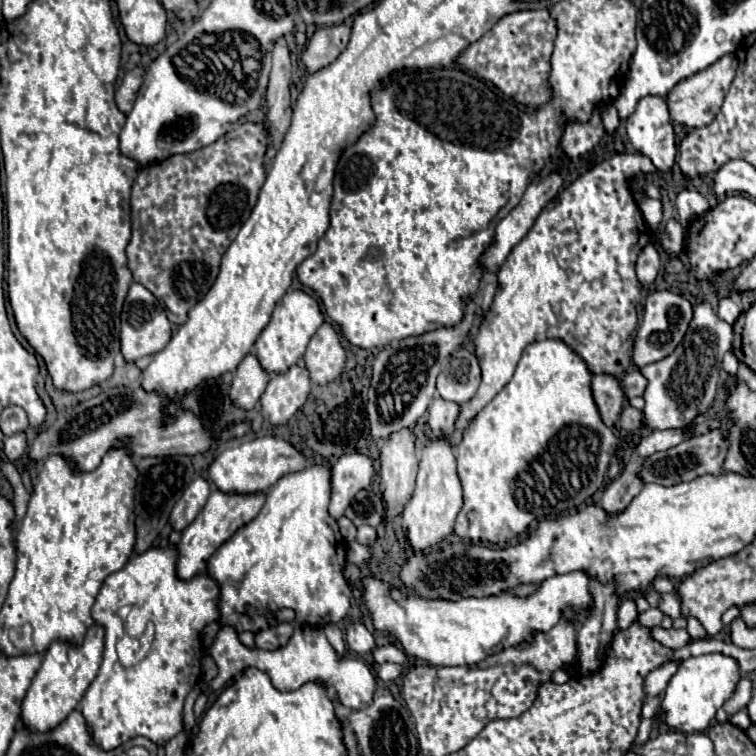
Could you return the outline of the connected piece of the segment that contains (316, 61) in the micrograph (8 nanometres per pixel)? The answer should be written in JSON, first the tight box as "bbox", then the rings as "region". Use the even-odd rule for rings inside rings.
{"bbox":[302,24,350,74],"region":[[[346,24],[324,26],[314,30],[302,52],[302,64],[306,66],[308,74],[314,74],[330,66],[344,52],[348,40],[350,40],[350,28]]]}

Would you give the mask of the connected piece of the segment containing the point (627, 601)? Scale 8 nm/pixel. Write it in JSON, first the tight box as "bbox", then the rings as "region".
{"bbox":[618,598,638,630],"region":[[[624,598],[620,602],[620,610],[618,610],[618,628],[626,630],[636,618],[638,618],[638,612],[636,612],[634,600],[632,598]]]}

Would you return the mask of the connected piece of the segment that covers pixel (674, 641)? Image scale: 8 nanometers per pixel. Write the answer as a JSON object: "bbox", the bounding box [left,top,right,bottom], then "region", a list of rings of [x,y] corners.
{"bbox":[652,626,692,650],"region":[[[660,626],[652,628],[652,636],[666,648],[670,650],[678,650],[678,648],[684,648],[686,644],[692,642],[688,630],[676,630],[676,628],[670,628],[670,630],[664,630]]]}

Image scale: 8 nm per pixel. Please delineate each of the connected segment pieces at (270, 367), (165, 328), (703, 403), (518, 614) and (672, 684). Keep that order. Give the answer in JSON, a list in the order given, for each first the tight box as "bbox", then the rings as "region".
[{"bbox":[254,290,324,374],"region":[[[302,290],[286,292],[284,298],[276,304],[270,324],[262,330],[262,334],[258,336],[258,340],[254,344],[256,358],[258,358],[260,366],[268,374],[282,374],[288,368],[292,368],[294,364],[298,364],[298,360],[302,358],[310,338],[322,326],[322,322],[324,322],[324,316],[320,312],[320,306],[310,294],[306,294]]]},{"bbox":[120,284,172,362],"region":[[[132,284],[124,302],[122,310],[122,326],[120,326],[120,344],[122,344],[122,356],[126,362],[136,362],[138,358],[152,356],[160,352],[172,336],[172,326],[166,318],[166,312],[162,304],[142,286],[142,284]]]},{"bbox":[640,302,732,440],"region":[[[708,302],[694,308],[694,318],[682,344],[678,344],[666,360],[658,360],[660,364],[648,364],[640,370],[648,380],[644,392],[644,418],[650,430],[682,430],[686,440],[694,436],[696,416],[706,414],[712,408],[720,376],[716,364],[722,364],[722,356],[730,350],[732,338],[732,326],[720,320]]]},{"bbox":[362,570,590,666],"region":[[[582,570],[548,578],[542,582],[540,590],[526,600],[516,598],[510,592],[490,598],[424,598],[390,586],[380,578],[364,576],[362,600],[374,620],[374,628],[394,636],[396,644],[410,658],[426,660],[436,666],[474,666],[504,646],[530,640],[532,632],[550,630],[560,620],[560,610],[564,606],[572,606],[578,620],[582,620],[590,606],[590,592],[588,576]]]},{"bbox":[658,654,740,732],"region":[[[724,654],[690,656],[670,678],[658,708],[658,720],[678,732],[704,732],[716,716],[716,710],[730,698],[730,692],[734,692],[734,684],[738,684],[738,680],[740,668],[734,658]]]}]

